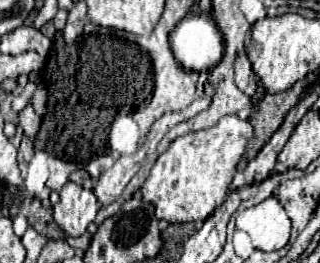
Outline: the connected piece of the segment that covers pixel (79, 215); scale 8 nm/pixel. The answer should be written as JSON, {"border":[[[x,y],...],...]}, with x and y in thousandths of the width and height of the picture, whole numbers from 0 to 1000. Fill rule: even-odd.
{"border":[[[209,688],[184,734],[184,772],[166,779],[166,825],[178,856],[216,901],[247,901],[272,878],[272,856],[297,840],[309,772],[291,726]]]}

